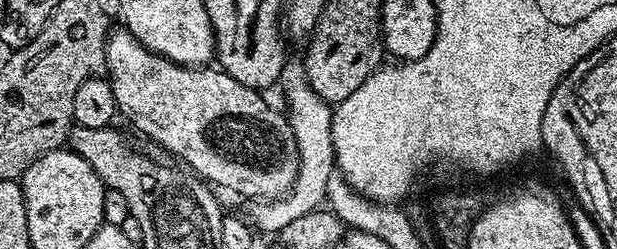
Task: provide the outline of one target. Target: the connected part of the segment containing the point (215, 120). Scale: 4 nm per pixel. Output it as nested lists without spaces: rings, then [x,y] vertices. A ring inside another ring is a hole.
[[[124,26],[113,27],[109,31],[104,62],[107,79],[112,81],[119,115],[129,116],[136,123],[138,131],[145,132],[154,143],[161,144],[166,151],[173,152],[178,159],[185,160],[180,162],[187,165],[197,177],[203,178],[217,189],[229,188],[240,196],[263,198],[265,201],[287,197],[299,172],[298,142],[295,140],[294,130],[291,129],[291,122],[288,121],[287,115],[281,109],[279,112],[278,108],[269,103],[257,89],[242,86],[242,82],[230,78],[230,74],[219,67],[176,64],[170,58],[159,56],[156,52],[150,51],[145,44],[138,42],[138,38],[134,38],[132,31]],[[246,98],[257,98],[252,102],[252,106],[266,106],[264,120],[252,118],[254,128],[256,126],[260,128],[260,122],[262,122],[272,126],[270,130],[234,130],[232,126],[228,126],[228,130],[208,130],[220,122],[238,124],[240,114],[236,114],[236,110],[242,110],[240,106],[250,106],[250,104],[244,104]],[[230,130],[242,132],[244,136],[250,136],[250,138],[246,142],[238,142],[236,138],[234,142],[234,138],[230,138]]]

